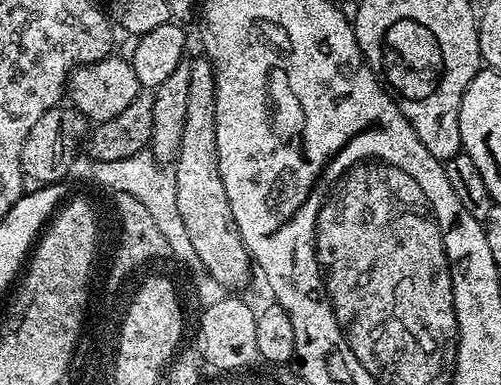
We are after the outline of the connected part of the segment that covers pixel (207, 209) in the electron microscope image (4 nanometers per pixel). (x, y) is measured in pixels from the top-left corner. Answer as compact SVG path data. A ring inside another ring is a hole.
M199 57L190 61L186 125L182 128L182 144L174 163L176 203L178 212L182 212L182 222L186 224L186 234L194 244L196 262L204 265L203 273L214 280L228 282L228 285L237 285L240 292L244 292L252 278L252 270L254 274L254 263L234 220L226 184L222 184L224 171L218 168L216 78L207 57Z

